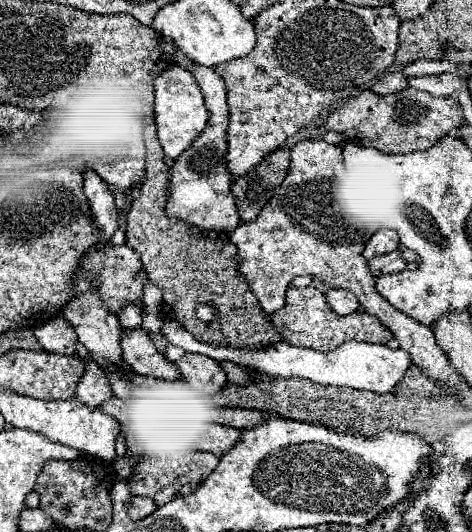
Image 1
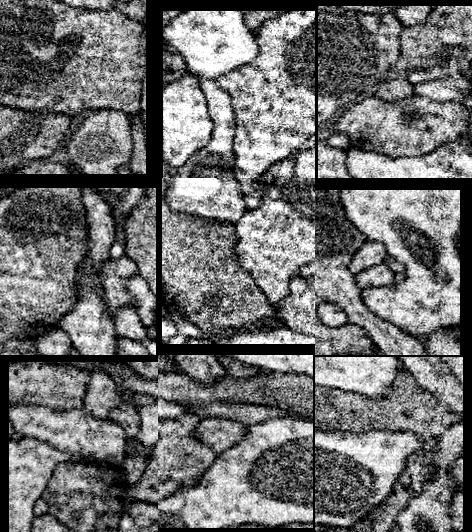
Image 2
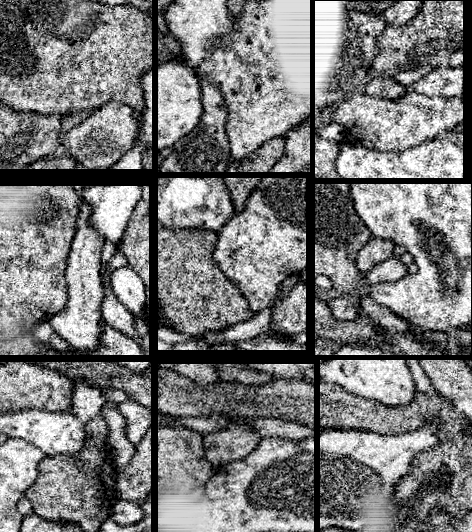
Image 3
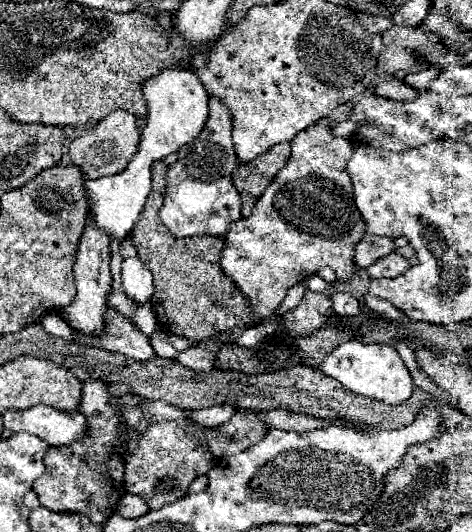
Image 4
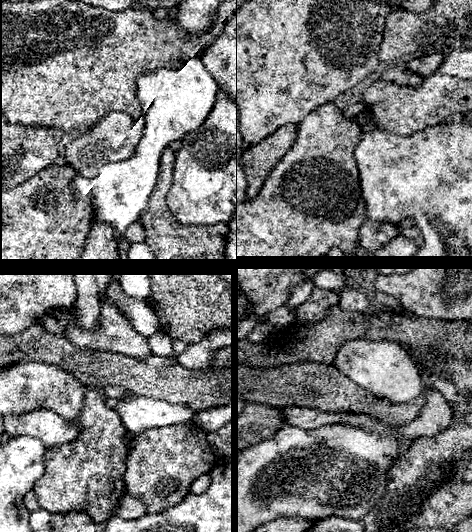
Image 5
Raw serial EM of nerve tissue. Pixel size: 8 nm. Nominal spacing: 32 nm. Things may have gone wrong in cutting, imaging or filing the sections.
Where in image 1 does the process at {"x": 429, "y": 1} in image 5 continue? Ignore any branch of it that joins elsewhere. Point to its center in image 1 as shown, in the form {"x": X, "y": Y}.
{"x": 411, "y": 4}

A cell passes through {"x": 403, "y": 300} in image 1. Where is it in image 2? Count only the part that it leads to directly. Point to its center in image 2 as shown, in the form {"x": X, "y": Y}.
{"x": 416, "y": 208}

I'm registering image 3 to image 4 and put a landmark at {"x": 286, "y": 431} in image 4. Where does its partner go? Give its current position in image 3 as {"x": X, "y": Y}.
{"x": 285, "y": 439}

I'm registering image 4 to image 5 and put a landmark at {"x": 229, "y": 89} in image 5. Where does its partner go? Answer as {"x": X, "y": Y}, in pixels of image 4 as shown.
{"x": 222, "y": 103}

